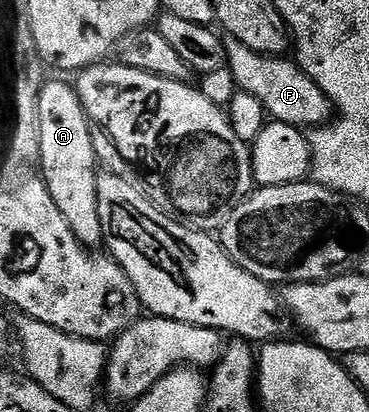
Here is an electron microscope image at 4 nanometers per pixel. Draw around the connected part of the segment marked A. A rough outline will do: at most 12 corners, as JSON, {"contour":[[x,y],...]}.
{"contour":[[71,83],[39,92],[40,177],[78,241],[101,247],[100,163]]}

